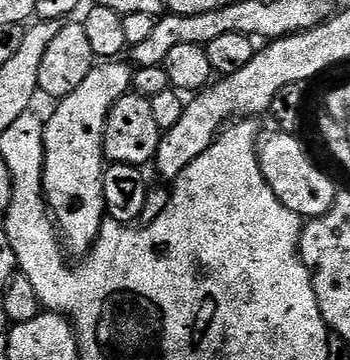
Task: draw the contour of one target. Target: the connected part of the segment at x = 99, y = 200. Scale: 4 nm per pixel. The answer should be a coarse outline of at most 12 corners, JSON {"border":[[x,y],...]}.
{"border":[[99,60],[43,127],[43,197],[72,255],[105,221],[105,128],[132,67]]}

